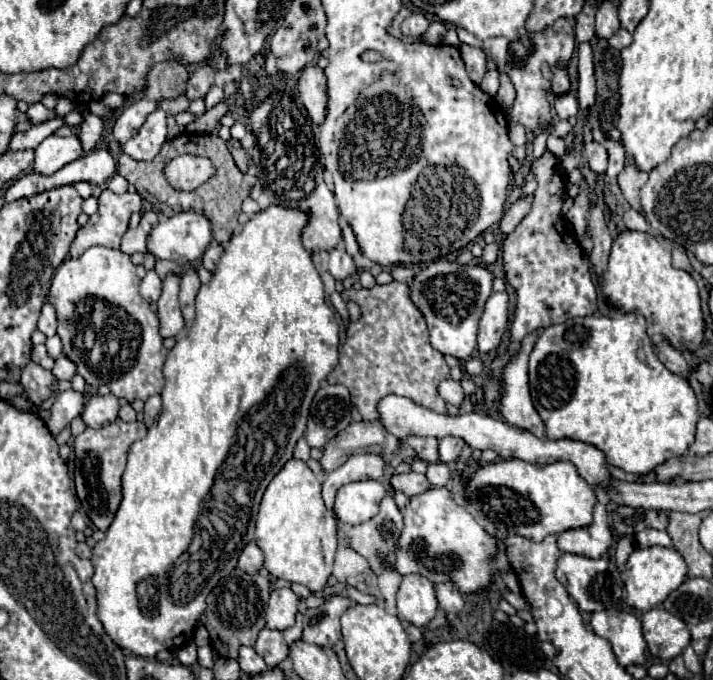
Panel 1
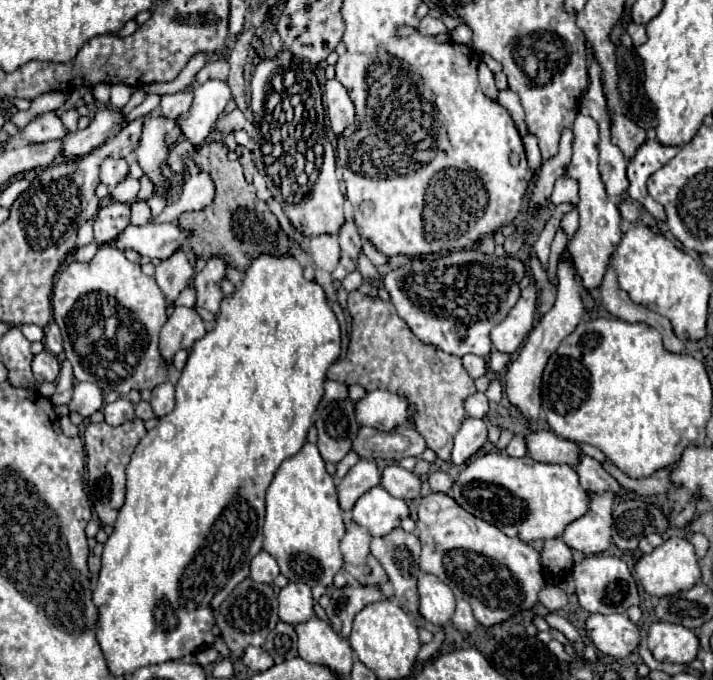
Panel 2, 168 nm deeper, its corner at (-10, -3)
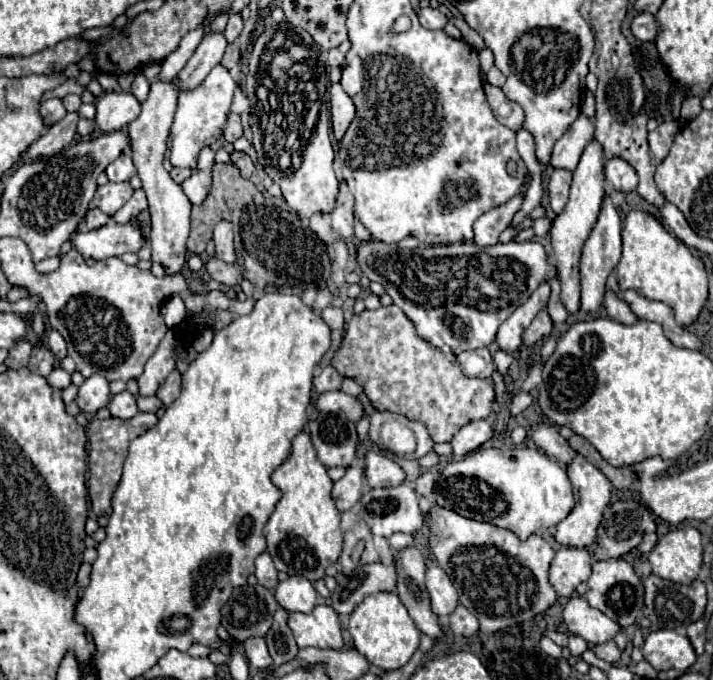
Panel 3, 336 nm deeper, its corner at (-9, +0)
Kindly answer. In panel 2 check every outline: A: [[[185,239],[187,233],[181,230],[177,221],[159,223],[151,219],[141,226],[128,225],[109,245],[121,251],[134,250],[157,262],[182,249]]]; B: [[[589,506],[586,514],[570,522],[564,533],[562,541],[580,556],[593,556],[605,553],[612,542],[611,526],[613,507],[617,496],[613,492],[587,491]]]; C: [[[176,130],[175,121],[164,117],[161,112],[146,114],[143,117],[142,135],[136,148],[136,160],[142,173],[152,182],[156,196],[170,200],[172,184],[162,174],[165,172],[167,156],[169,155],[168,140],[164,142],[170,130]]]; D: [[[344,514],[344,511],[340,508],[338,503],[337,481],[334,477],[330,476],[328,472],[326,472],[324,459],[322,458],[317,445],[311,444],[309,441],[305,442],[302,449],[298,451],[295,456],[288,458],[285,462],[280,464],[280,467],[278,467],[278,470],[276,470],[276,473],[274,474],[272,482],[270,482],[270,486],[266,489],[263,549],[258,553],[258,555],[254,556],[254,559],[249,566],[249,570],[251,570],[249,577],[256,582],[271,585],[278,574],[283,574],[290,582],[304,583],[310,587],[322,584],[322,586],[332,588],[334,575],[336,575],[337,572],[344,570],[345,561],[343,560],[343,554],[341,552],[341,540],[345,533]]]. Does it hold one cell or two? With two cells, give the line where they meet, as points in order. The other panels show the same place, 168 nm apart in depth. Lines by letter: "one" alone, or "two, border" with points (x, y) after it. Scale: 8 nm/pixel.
A: one
B: one
C: one
D: two, border (262, 549), (266, 550), (275, 560), (279, 573)

